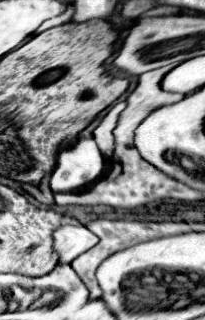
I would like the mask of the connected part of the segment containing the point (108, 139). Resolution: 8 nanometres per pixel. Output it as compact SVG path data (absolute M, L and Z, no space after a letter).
M123 99L123 101L117 101L117 103L109 109L109 113L107 113L105 119L101 121L101 125L93 131L93 137L95 137L99 149L101 149L101 153L103 153L105 157L111 157L111 155L113 155L113 149L115 149L113 129L115 129L115 125L117 125L117 117L119 117L119 113L125 109L125 105L127 105L125 99Z

